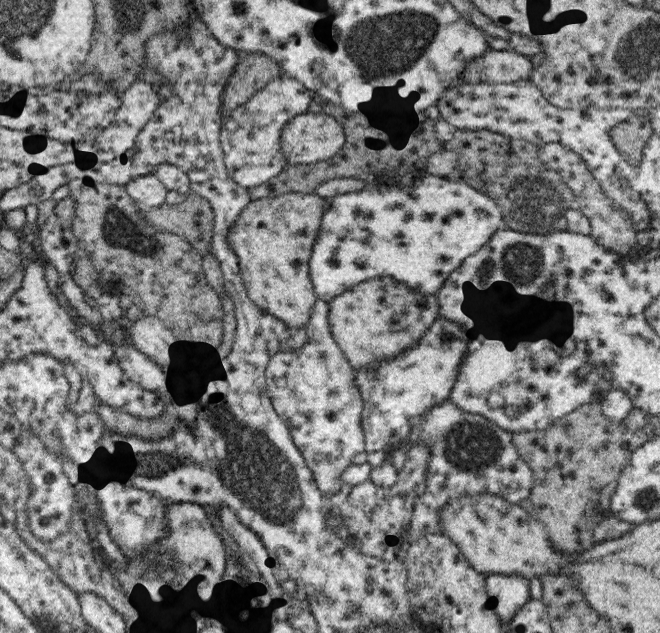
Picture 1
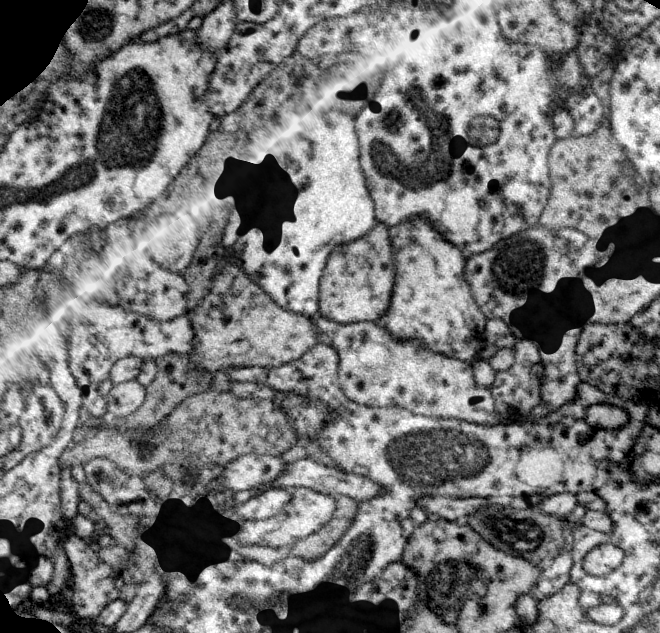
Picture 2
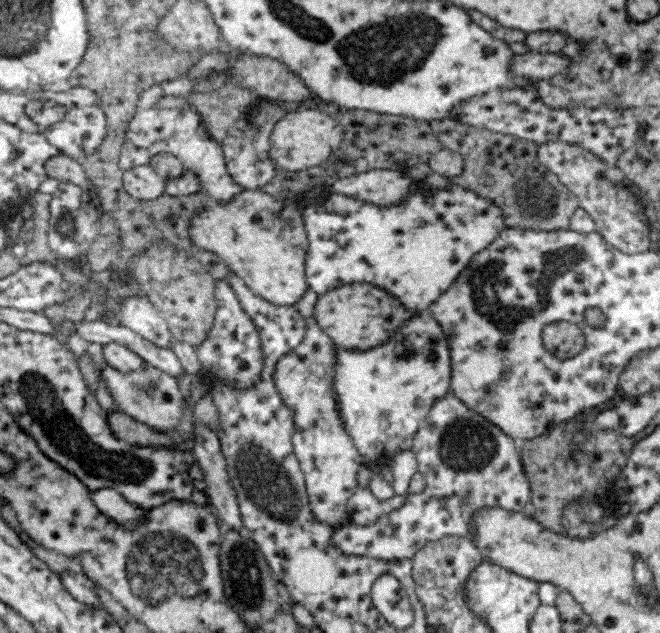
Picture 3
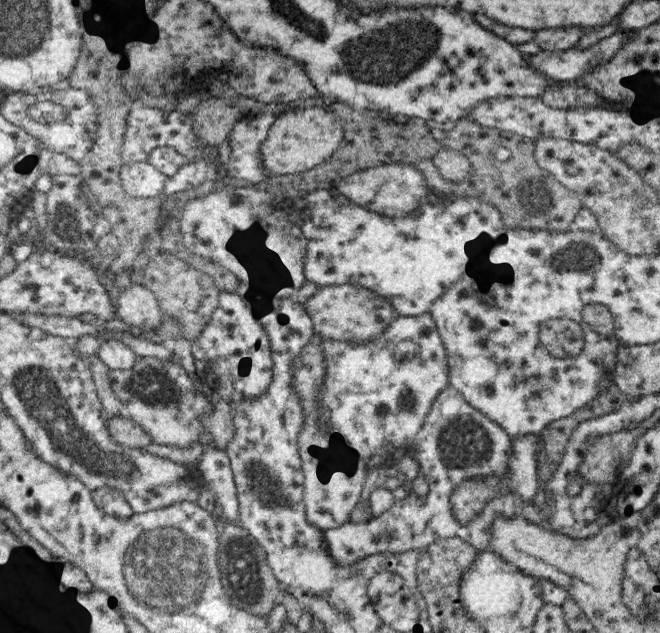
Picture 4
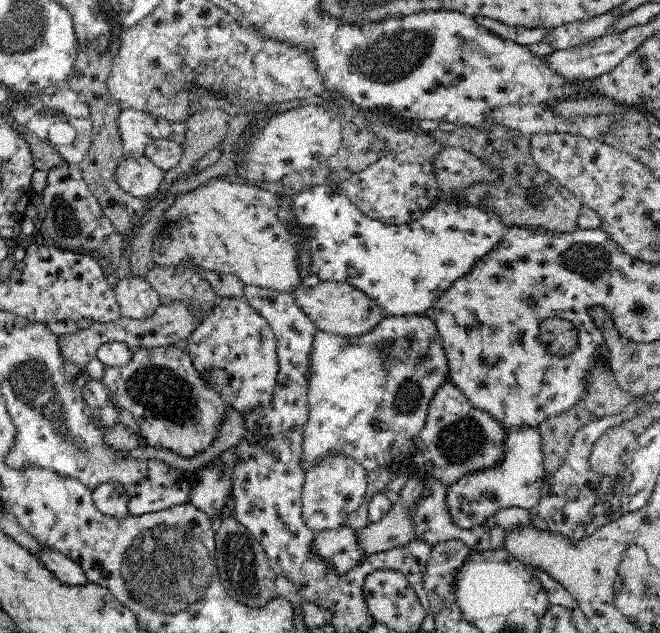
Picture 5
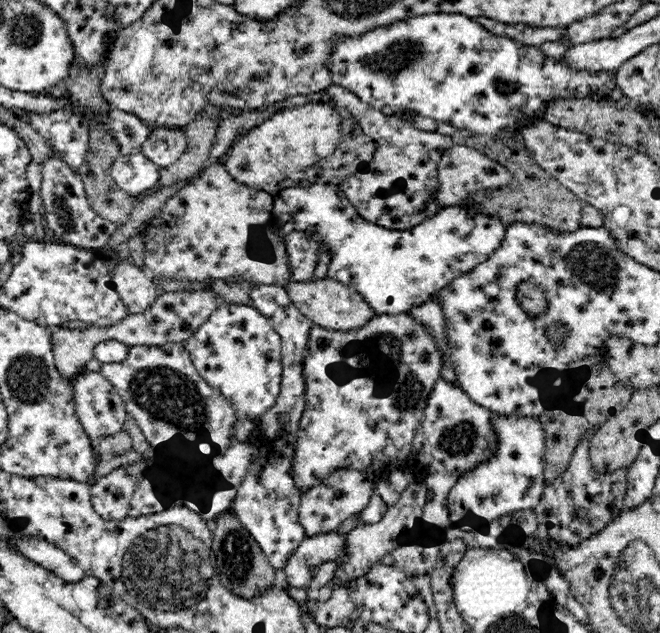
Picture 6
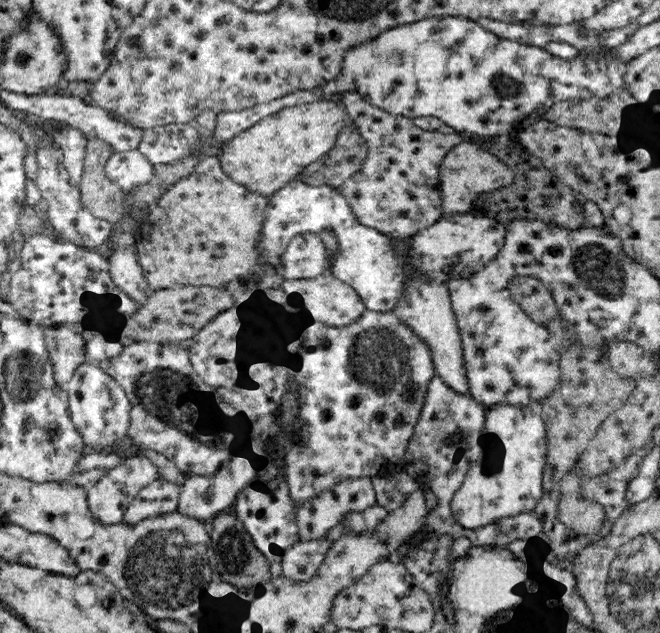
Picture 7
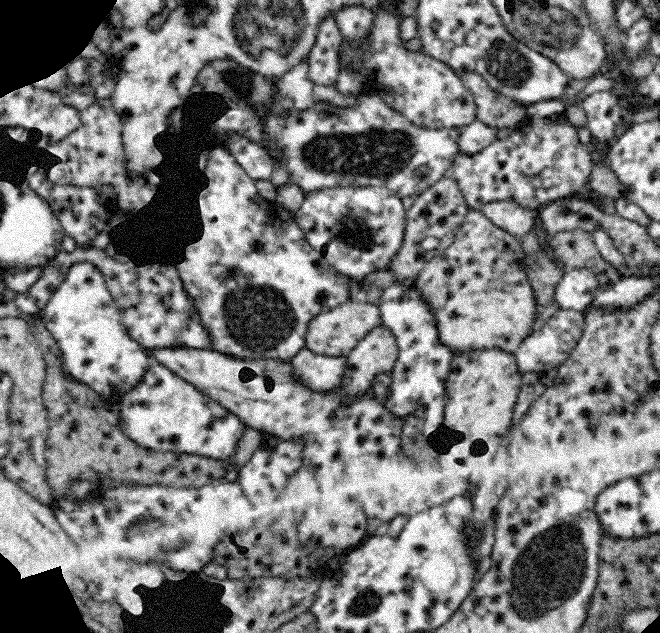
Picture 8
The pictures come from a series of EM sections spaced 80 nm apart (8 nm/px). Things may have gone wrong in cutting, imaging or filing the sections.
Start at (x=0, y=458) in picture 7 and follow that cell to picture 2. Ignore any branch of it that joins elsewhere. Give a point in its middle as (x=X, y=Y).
(x=408, y=456)

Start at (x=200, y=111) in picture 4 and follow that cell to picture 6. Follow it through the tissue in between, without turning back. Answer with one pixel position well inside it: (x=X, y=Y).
(x=201, y=135)

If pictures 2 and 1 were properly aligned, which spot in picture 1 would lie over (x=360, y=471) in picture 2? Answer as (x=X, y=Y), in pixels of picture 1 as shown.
(x=211, y=423)

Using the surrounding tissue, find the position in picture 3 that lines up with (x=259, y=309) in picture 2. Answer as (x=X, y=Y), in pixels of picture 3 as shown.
(x=292, y=251)

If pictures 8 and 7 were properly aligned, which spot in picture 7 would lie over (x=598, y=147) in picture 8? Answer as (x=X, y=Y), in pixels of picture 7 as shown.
(x=10, y=254)

